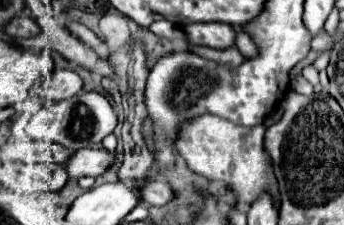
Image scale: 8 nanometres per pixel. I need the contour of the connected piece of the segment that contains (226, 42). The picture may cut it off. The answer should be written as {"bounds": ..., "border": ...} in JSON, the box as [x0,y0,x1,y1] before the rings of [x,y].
{"bounds":[184,22,236,48],"border":[[[200,22],[200,24],[190,24],[184,26],[184,32],[188,36],[188,44],[200,44],[200,46],[210,46],[210,48],[230,48],[236,42],[236,30],[228,24],[210,24],[210,22]]]}

